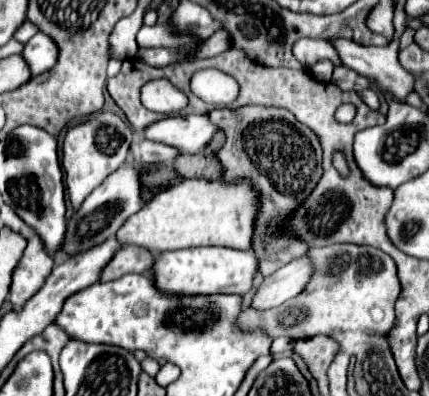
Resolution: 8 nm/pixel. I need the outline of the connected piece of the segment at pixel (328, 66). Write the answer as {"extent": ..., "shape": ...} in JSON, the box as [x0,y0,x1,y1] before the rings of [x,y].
{"extent":[313,61,333,81],"shape":[[[319,61],[315,63],[313,67],[313,75],[319,79],[319,81],[331,81],[331,73],[333,73],[333,63],[331,61]]]}

